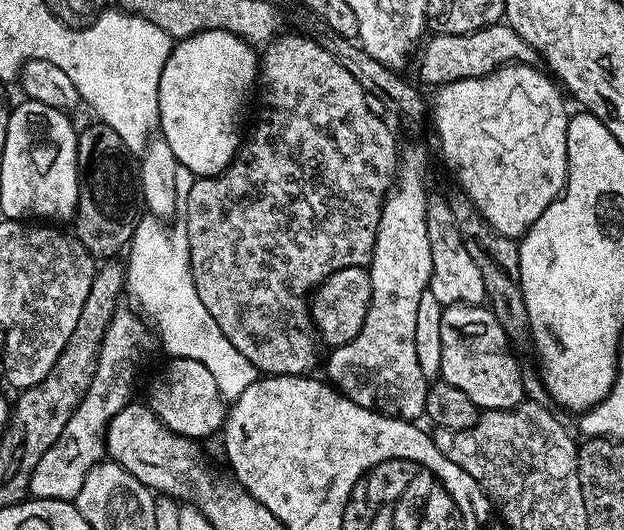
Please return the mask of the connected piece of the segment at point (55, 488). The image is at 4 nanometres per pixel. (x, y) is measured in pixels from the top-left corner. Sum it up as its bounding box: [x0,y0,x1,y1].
[29,309,153,502]

